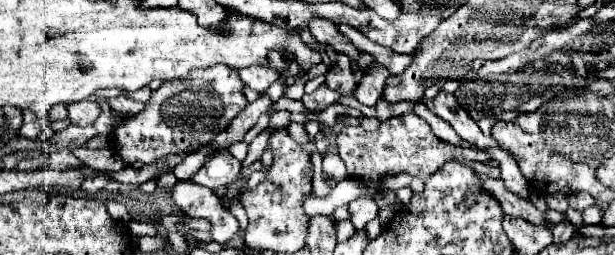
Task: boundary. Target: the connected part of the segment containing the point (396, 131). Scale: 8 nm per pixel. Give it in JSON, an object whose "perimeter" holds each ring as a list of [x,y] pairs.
{"perimeter":[[[414,112],[390,118],[388,122],[382,122],[380,128],[374,132],[366,132],[360,126],[348,126],[338,134],[338,150],[350,178],[380,178],[382,192],[398,192],[400,188],[408,186],[412,178],[430,178],[434,170],[454,158],[462,158],[470,163],[492,161],[485,151],[454,146],[436,138],[430,126]]]}

